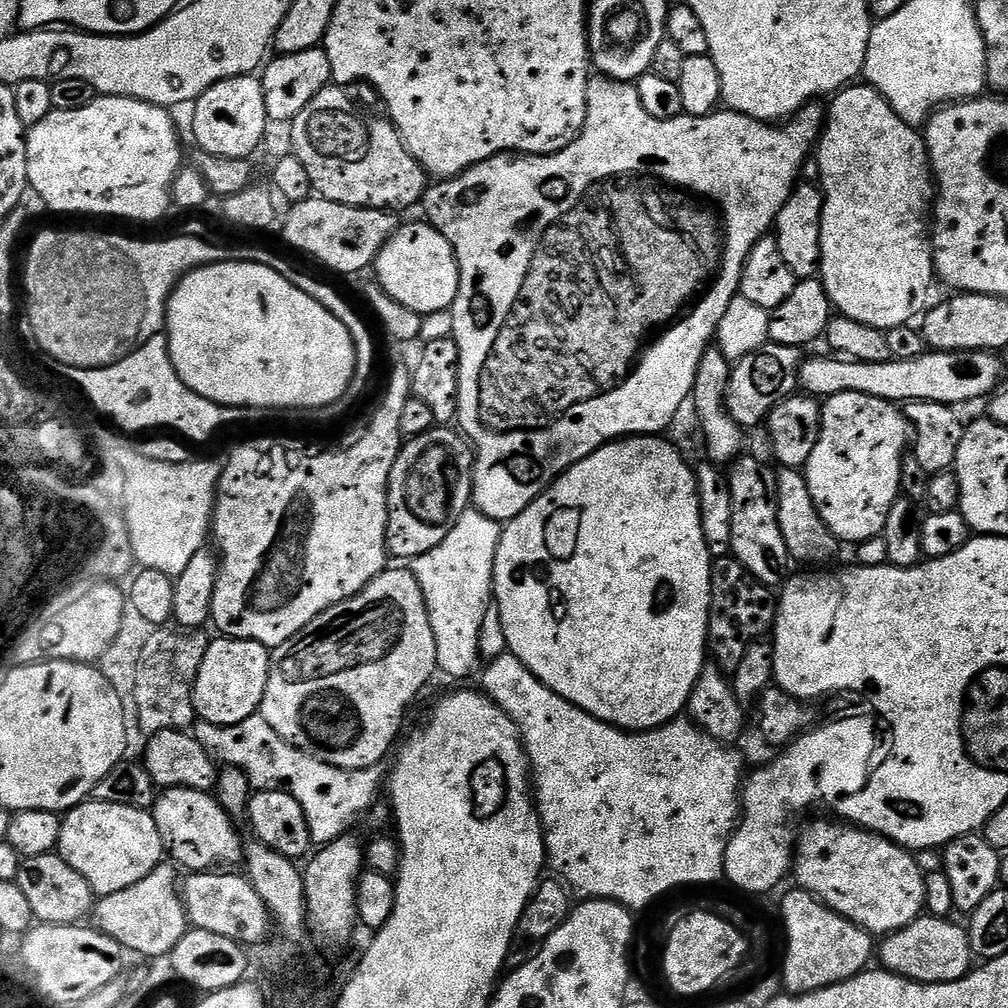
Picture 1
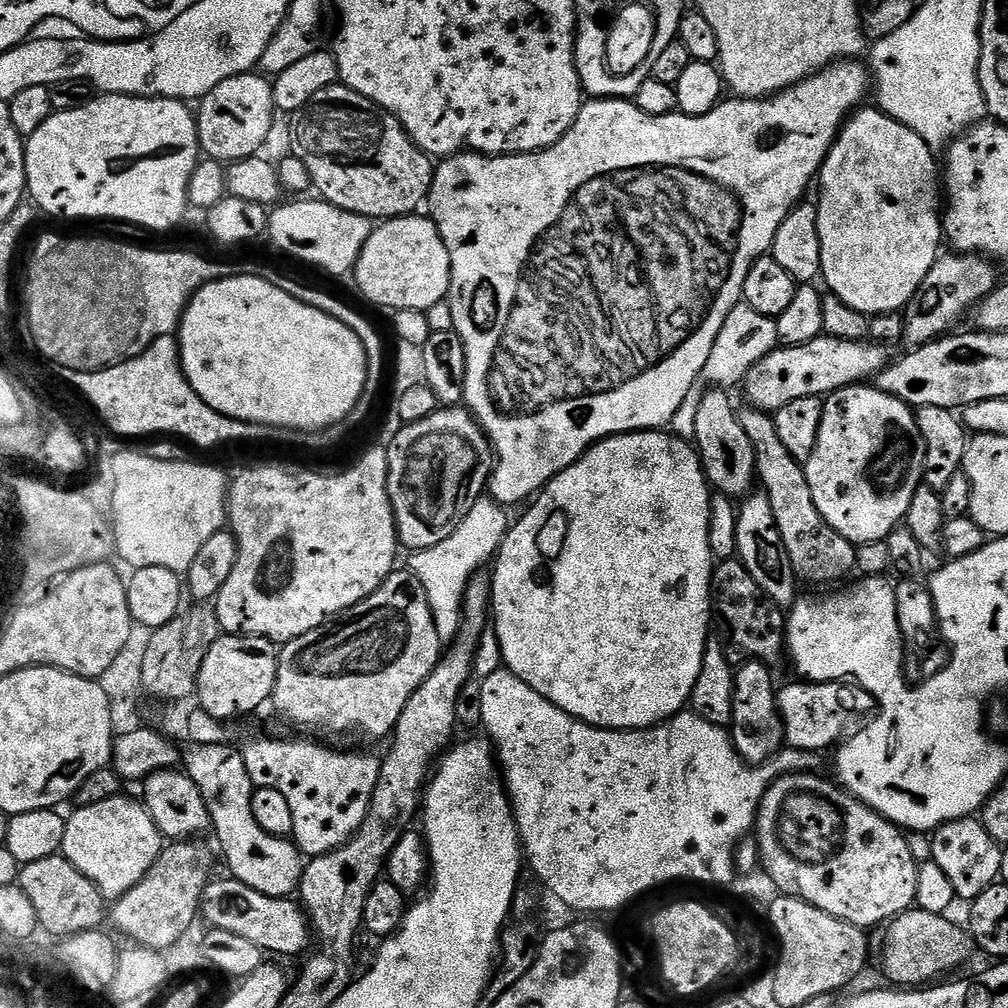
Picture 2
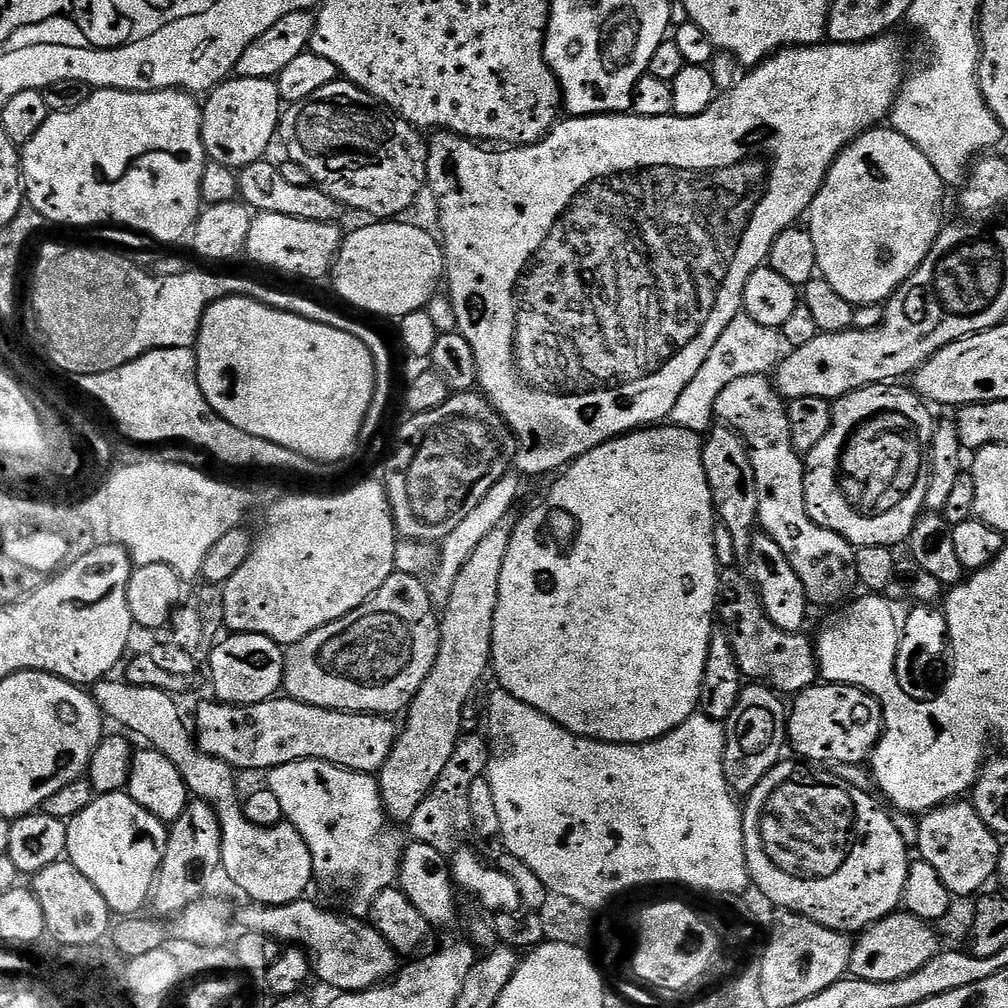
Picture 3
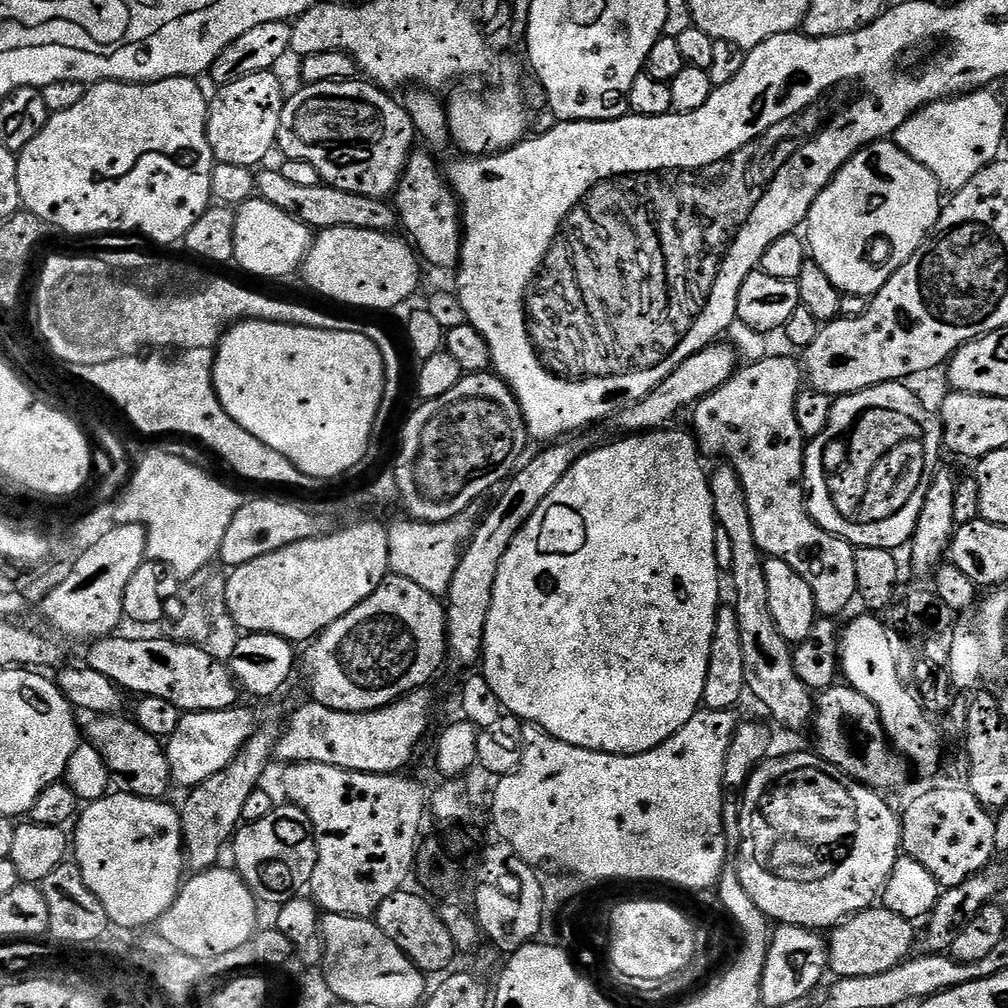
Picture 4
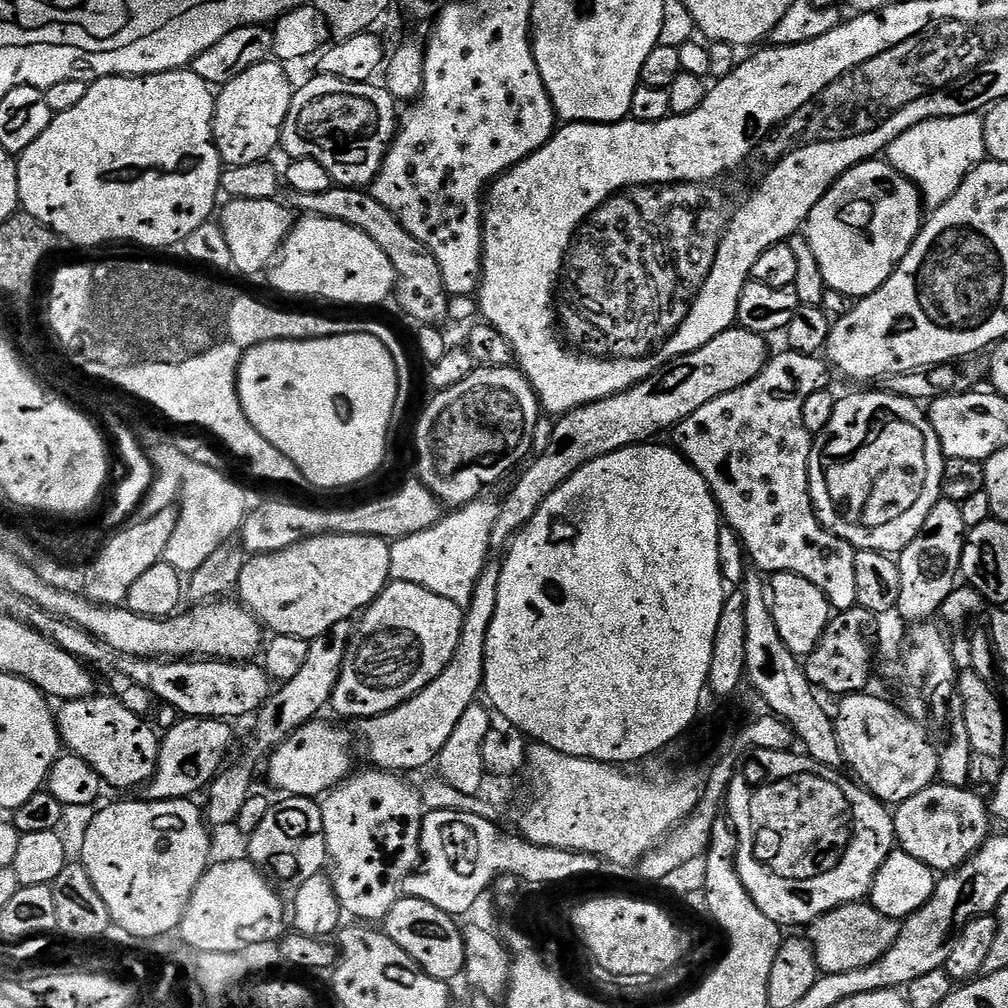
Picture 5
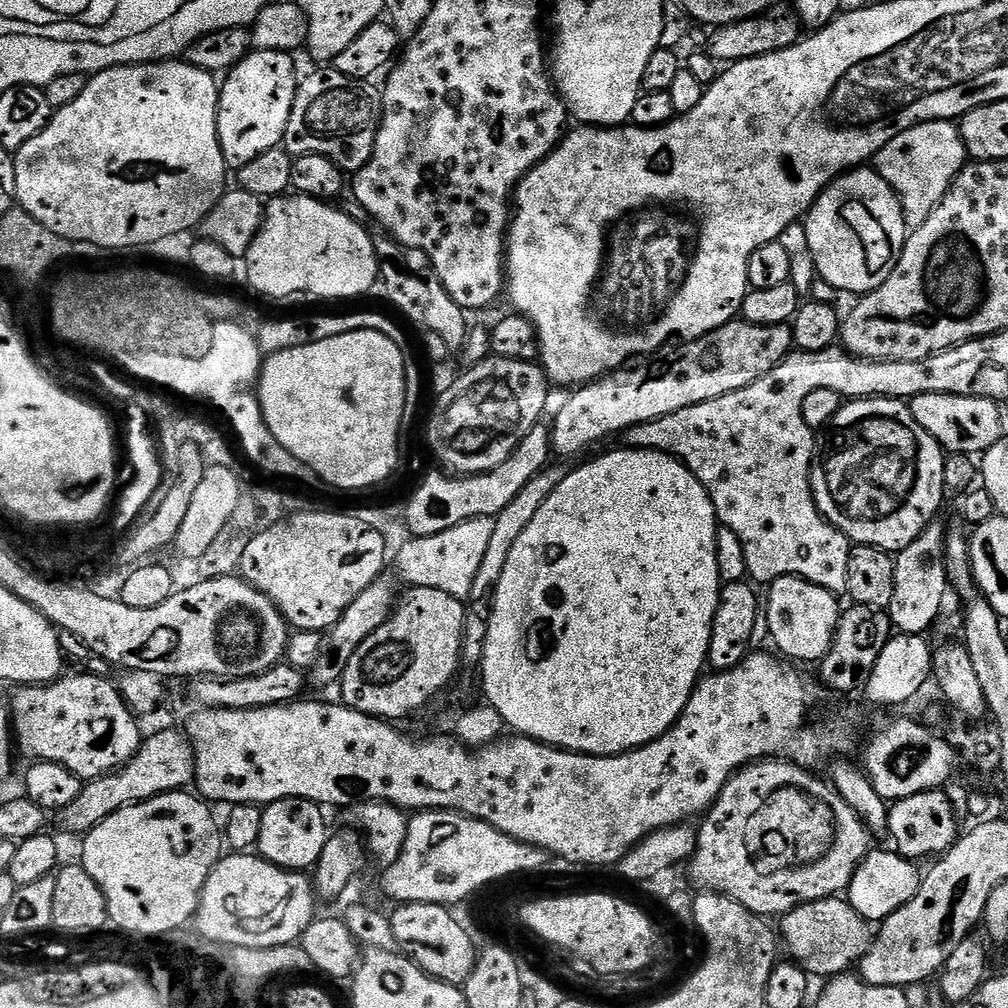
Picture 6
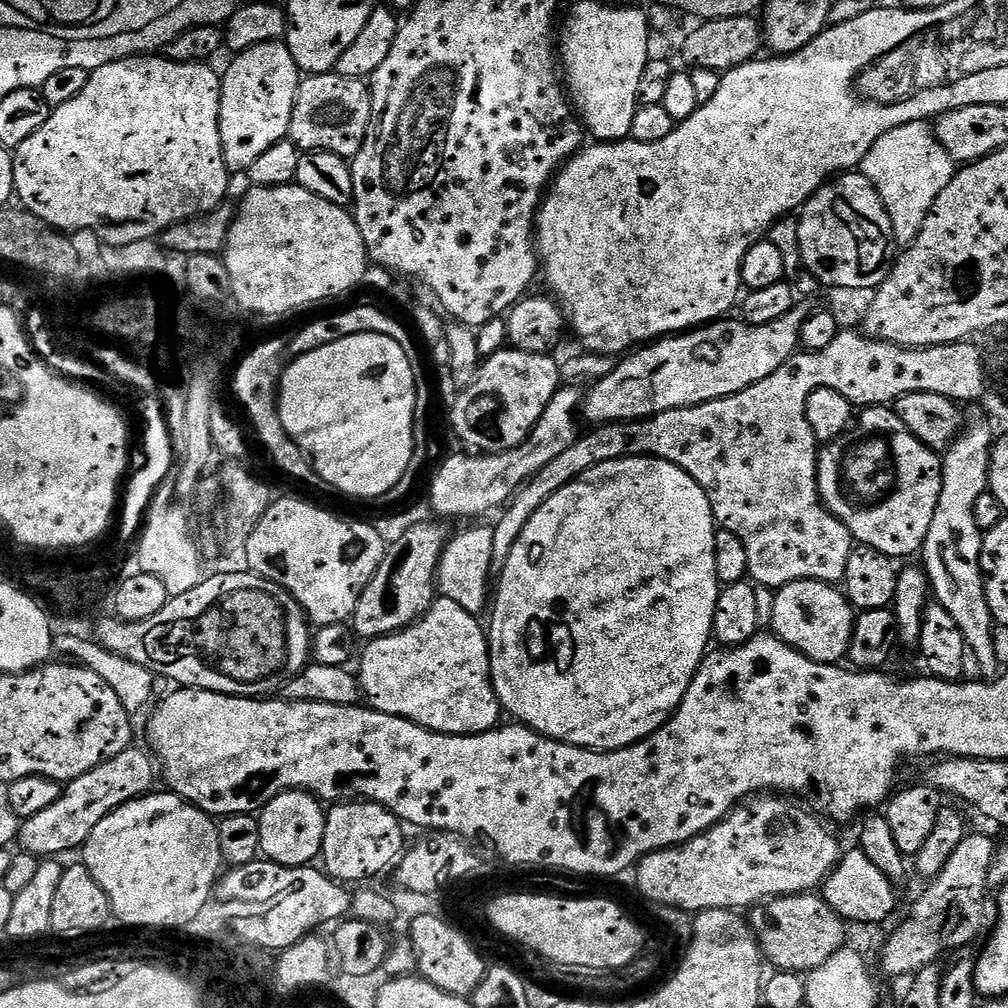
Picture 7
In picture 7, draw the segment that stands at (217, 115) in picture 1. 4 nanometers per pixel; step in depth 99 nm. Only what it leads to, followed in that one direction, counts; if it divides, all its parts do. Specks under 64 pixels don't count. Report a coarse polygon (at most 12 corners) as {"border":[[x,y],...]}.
{"border":[[284,42],[222,72],[220,137],[244,174],[288,136],[302,73]]}

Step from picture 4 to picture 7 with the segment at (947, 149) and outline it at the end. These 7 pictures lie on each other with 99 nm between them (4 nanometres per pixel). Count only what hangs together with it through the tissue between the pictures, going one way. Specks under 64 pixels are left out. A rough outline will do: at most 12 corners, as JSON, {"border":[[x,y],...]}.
{"border":[[933,125],[882,134],[858,171],[897,245],[918,238],[958,168]]}

